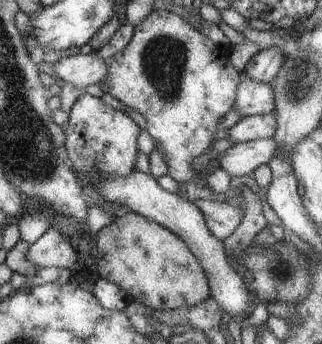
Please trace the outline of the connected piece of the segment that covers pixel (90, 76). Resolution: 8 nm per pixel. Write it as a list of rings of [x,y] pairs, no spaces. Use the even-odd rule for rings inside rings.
[[[93,52],[61,57],[54,64],[56,79],[61,84],[70,83],[83,91],[88,85],[99,83],[107,74],[108,66]]]

